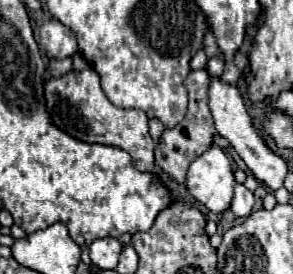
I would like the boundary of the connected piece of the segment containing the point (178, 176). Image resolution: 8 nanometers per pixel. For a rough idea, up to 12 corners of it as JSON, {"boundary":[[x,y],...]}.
{"boundary":[[190,70],[184,120],[164,128],[156,166],[180,184],[212,146],[210,74]]}

